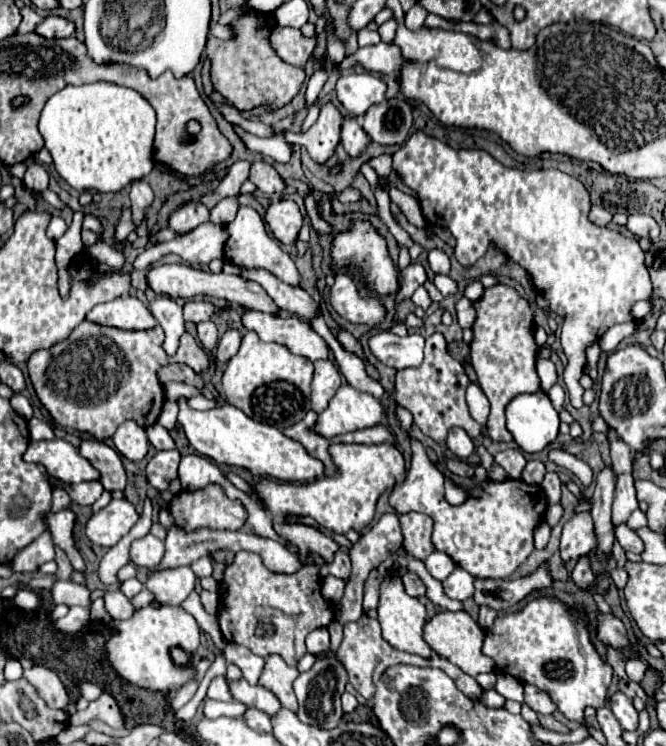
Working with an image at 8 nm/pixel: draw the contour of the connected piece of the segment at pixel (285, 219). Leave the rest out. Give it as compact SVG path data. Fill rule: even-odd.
M279 200L267 208L265 216L273 236L283 244L295 244L303 226L303 216L293 200Z

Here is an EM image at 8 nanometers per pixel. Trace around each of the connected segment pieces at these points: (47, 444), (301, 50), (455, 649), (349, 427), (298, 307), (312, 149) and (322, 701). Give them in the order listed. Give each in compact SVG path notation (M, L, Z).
M59 438L29 442L23 460L45 466L49 478L61 484L77 484L99 478L99 472L77 452L77 448Z
M320 16L315 22L315 36L303 36L299 28L275 26L269 34L269 42L285 62L305 68L305 58L315 50L325 24L325 16Z
M459 610L459 612L437 612L423 628L423 638L425 642L437 652L441 654L443 658L451 660L453 664L457 664L463 672L471 674L471 676L477 676L481 672L493 672L493 660L489 660L489 656L485 656L481 652L483 648L483 636L485 632L479 628L479 624L465 612L465 610Z
M341 384L337 394L329 400L327 410L319 414L315 432L325 438L333 438L337 434L371 428L381 422L383 406L375 396L359 392L349 384Z
M241 270L241 276L253 282L259 282L263 290L275 300L277 306L285 308L287 312L297 314L301 320L309 320L313 312L317 312L317 304L301 286L285 284L265 270Z
M325 102L321 104L321 114L317 122L307 132L295 134L297 138L293 144L305 146L313 160L325 162L339 142L339 132L341 132L341 112L335 108L335 104Z
M325 652L317 656L317 664L313 664L313 668L305 674L299 674L299 678L295 680L295 694L299 700L299 720L311 726L321 726L321 728L335 728L343 716L341 710L341 694L345 692L345 684L347 684L347 672L341 668L341 664L337 664L335 656L325 658Z

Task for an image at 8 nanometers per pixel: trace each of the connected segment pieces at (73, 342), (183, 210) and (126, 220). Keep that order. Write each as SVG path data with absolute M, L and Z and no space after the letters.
M83 320L77 328L73 328L69 338L53 344L47 350L35 350L31 354L27 362L31 384L37 392L37 398L49 410L49 414L57 424L79 430L79 432L87 432L95 440L105 442L107 438L111 438L117 426L123 424L123 420L135 420L141 428L149 428L157 422L165 402L163 384L157 378L159 368L177 362L177 364L191 366L195 372L201 372L201 370L207 370L211 362L211 356L201 348L201 344L191 334L181 336L179 350L173 356L169 356L163 350L163 338L165 336L161 326L155 326L151 330L121 330L121 328L101 326L101 324Z
M193 202L181 206L177 212L171 214L169 230L173 230L177 236L185 236L203 222L209 222L209 210L201 202Z
M123 210L123 222L119 222L115 238L119 236L119 242L125 242L127 236L129 236L129 232L133 232L133 230L135 230L135 226L131 222L131 210Z

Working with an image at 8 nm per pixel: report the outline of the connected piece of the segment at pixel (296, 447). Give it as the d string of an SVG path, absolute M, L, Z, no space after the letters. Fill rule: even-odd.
M179 398L179 426L183 428L189 444L205 458L217 464L231 464L249 470L253 476L277 478L283 482L305 482L323 476L325 466L313 458L303 444L287 438L279 428L261 424L245 416L239 408L225 404L207 412L191 410L185 398Z

